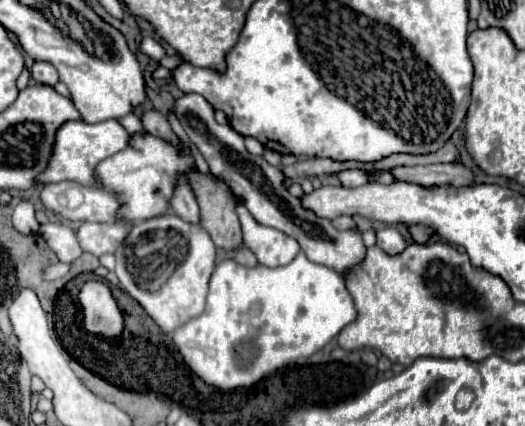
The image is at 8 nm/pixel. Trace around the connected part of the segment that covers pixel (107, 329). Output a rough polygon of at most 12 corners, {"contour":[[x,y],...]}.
{"contour":[[87,281],[79,293],[83,325],[117,339],[123,311],[109,287]]}

